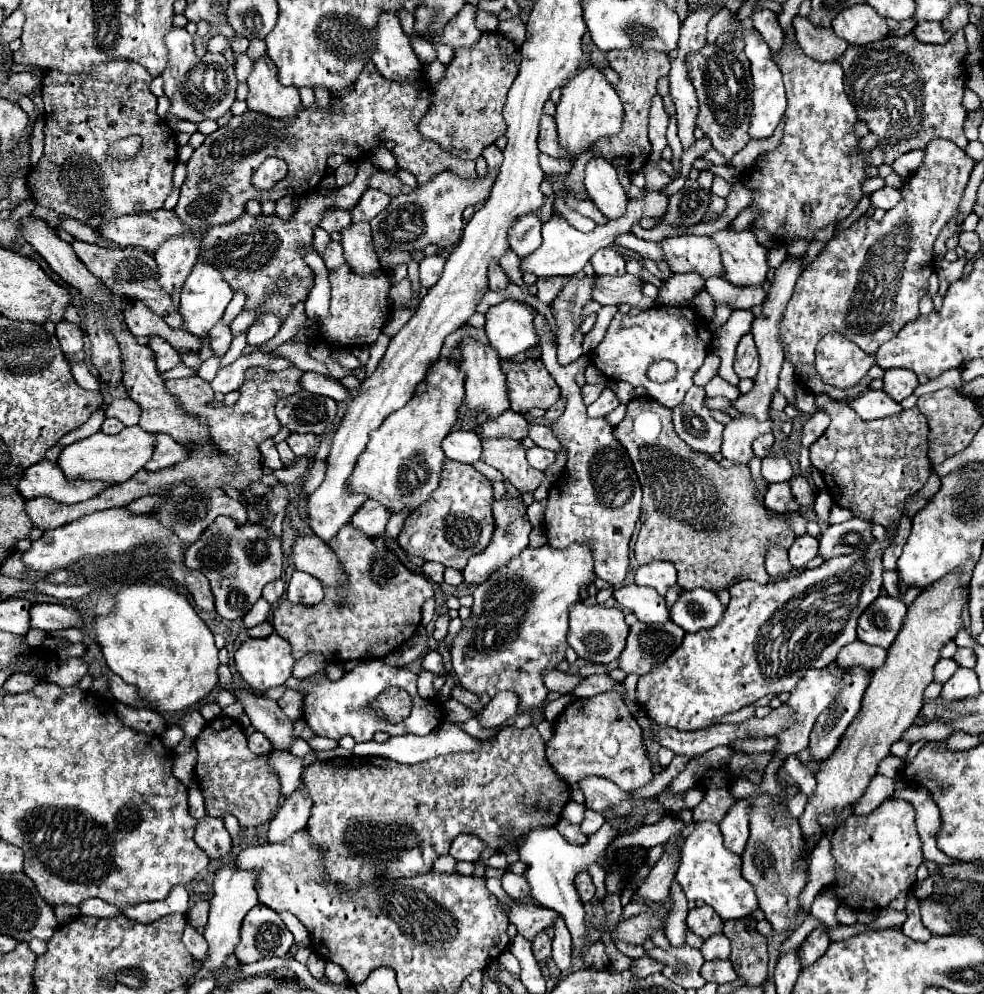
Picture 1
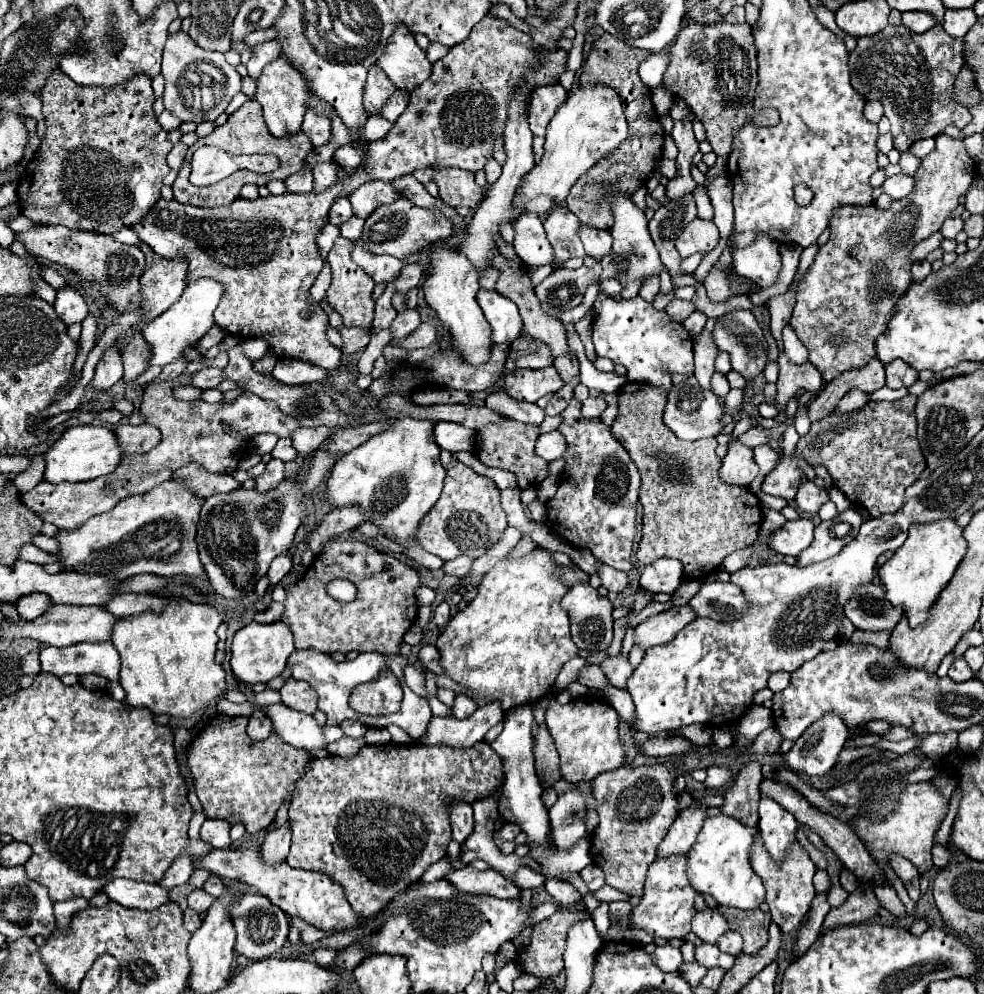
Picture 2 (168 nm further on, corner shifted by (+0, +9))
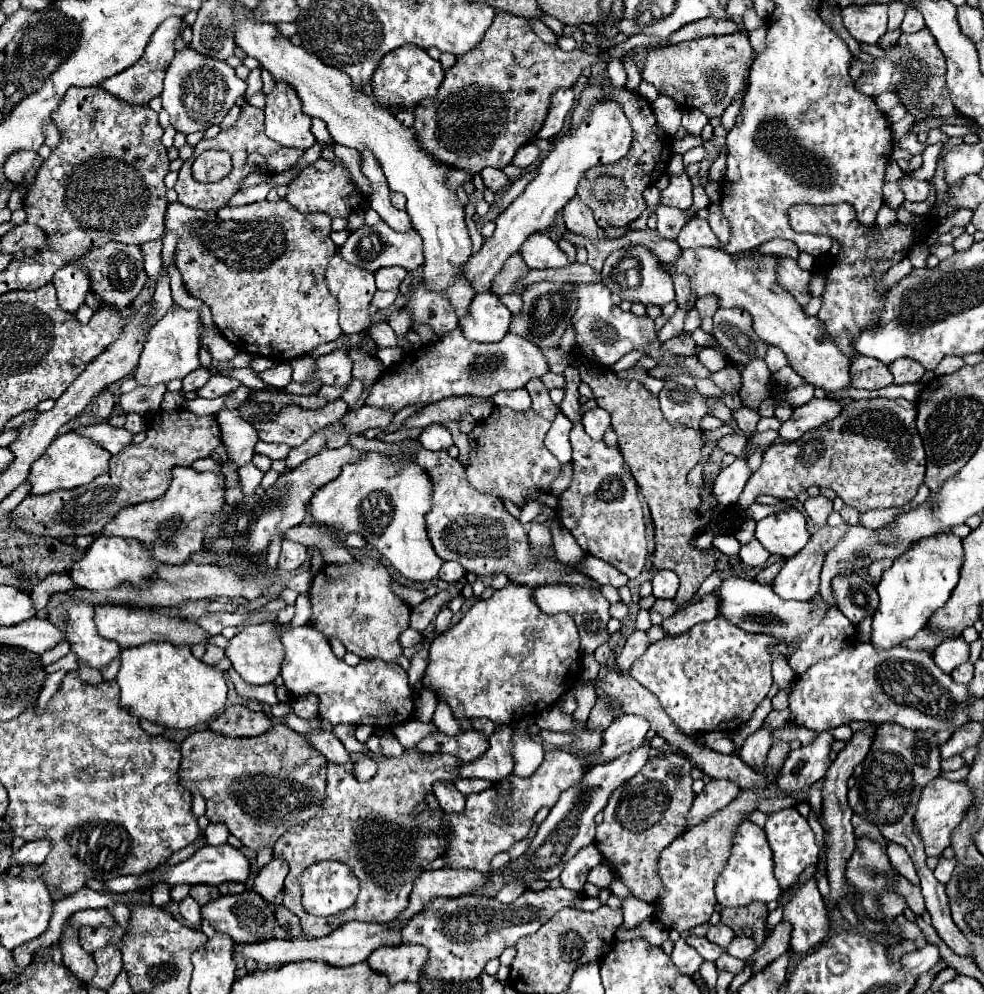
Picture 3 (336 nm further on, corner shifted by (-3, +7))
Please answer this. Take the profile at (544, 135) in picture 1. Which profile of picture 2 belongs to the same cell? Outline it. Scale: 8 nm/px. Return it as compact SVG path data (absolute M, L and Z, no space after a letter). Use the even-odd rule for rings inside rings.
M560 84L540 86L538 90L532 92L530 108L528 108L528 122L534 136L546 134L546 126L550 118L556 114L558 106L566 102L566 98L568 98L568 92Z

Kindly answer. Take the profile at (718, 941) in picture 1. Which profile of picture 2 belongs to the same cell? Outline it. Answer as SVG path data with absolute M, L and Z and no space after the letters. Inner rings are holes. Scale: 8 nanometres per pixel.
M728 930L726 934L722 934L722 938L718 940L718 946L726 952L726 954L732 954L732 956L738 956L742 952L742 936L738 932L732 932Z

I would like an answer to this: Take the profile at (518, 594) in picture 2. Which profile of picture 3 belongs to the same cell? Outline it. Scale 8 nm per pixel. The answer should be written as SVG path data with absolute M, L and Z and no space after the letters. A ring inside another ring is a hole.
M509 582L491 598L479 600L447 632L437 636L429 648L429 666L423 682L445 698L455 718L487 718L493 724L513 724L519 718L537 716L555 704L577 684L579 634L569 614L545 614L533 602L533 588Z

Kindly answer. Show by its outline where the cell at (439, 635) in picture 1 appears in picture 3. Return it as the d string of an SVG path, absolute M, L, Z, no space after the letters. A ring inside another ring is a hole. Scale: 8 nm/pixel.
M441 608L441 612L437 614L437 620L435 620L435 626L437 626L437 632L445 632L451 624L451 618L453 618L453 612L449 608Z

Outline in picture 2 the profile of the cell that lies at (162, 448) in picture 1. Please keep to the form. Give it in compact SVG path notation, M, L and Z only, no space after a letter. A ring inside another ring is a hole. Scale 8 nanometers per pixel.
M118 424L114 428L114 434L116 434L116 440L118 440L118 446L124 452L138 452L138 454L152 450L162 438L158 428L146 426L146 424L140 424L140 426Z

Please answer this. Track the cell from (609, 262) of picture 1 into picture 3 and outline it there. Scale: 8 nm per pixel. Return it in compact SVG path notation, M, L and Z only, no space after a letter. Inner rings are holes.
M577 196L563 208L563 218L565 218L567 230L577 236L589 236L589 240L607 238L605 230L597 226L593 218L593 210L587 208Z

